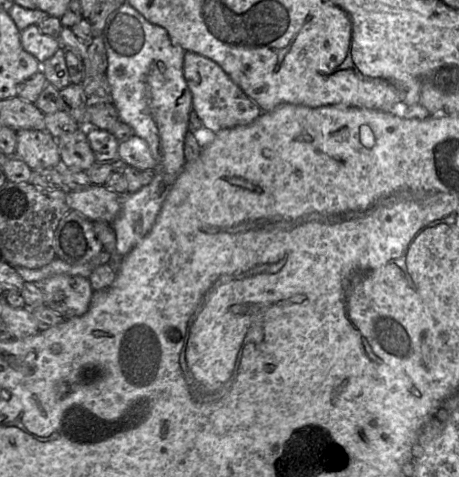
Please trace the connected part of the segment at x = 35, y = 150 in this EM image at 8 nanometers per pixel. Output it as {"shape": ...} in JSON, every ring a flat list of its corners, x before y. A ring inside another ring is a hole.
{"shape":[[47,130,16,131,16,155,32,170,61,166,61,157,56,139]]}

